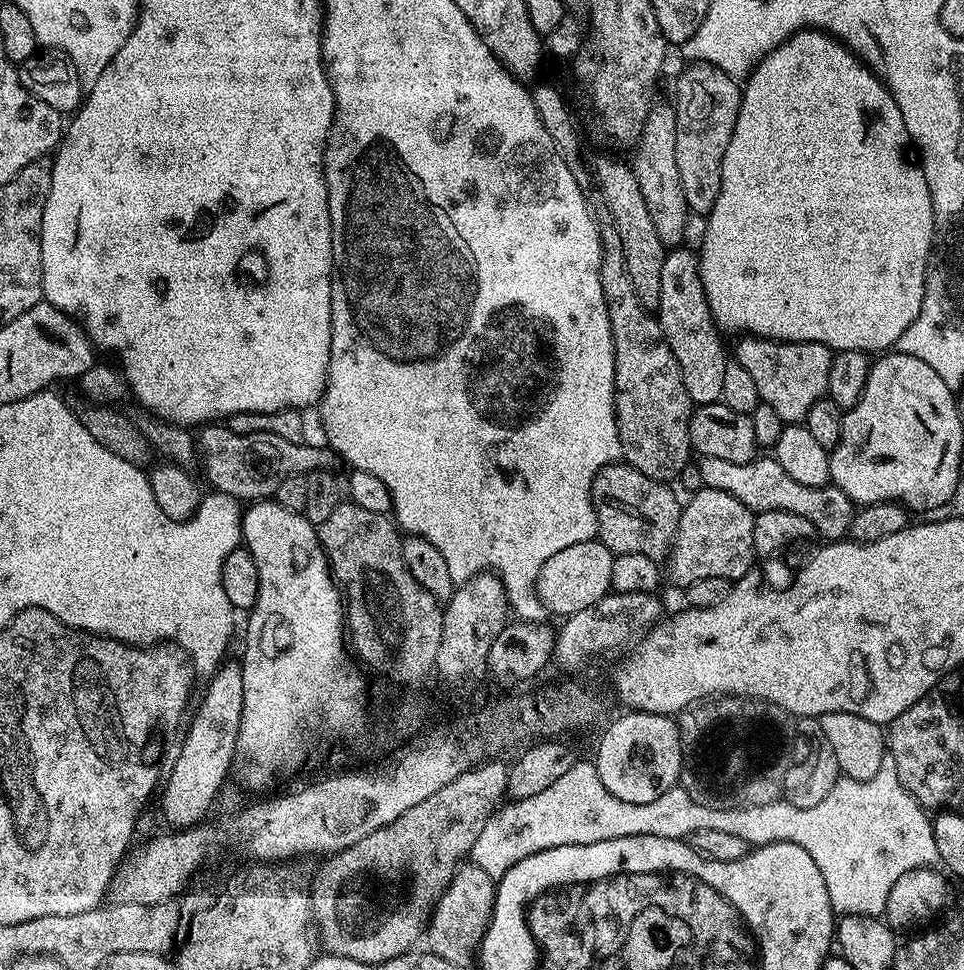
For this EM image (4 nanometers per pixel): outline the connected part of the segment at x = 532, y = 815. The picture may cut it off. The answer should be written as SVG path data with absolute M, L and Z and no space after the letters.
M885 754L878 774L869 780L850 780L841 778L836 781L834 790L818 802L818 806L799 808L781 798L766 806L746 806L730 810L714 810L710 806L702 806L686 794L679 786L668 788L654 802L639 804L638 802L622 802L602 786L595 770L580 772L573 770L562 774L546 790L528 798L505 803L492 813L486 826L482 826L482 834L474 838L474 846L470 853L471 863L477 864L486 874L499 878L510 870L514 862L526 858L535 852L541 852L554 846L570 846L571 844L589 844L590 842L606 842L614 838L626 838L638 834L654 834L658 838L674 838L684 840L690 838L698 830L723 830L742 838L750 846L773 844L774 842L794 842L794 846L802 846L810 858L818 866L822 878L826 882L826 890L830 894L833 913L840 916L884 916L886 898L890 898L890 890L894 890L894 882L915 868L927 868L938 861L938 846L934 846L934 834L929 813L920 807L920 803L911 796L898 782L898 770L894 766L894 758Z

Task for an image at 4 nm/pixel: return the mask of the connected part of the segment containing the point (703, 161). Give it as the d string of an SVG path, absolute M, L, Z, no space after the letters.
M692 62L688 69L676 80L676 161L678 162L678 178L682 182L682 194L686 194L686 202L693 213L700 218L707 217L709 210L718 202L718 194L722 190L722 158L726 154L726 146L730 142L730 134L734 134L734 126L738 122L740 109L741 85L730 74L726 74L717 64Z

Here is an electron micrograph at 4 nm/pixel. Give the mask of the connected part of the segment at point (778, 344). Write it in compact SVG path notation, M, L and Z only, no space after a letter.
M745 335L736 344L734 360L740 363L755 383L761 404L774 406L785 424L799 424L806 418L814 402L825 399L830 382L833 349L818 342L785 342Z

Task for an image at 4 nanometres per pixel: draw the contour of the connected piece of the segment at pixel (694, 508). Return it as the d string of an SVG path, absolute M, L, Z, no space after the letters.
M702 487L687 499L680 509L672 547L666 557L667 583L669 580L677 584L677 589L683 590L690 582L698 582L698 578L726 578L729 582L735 582L753 571L752 560L757 559L754 513L742 506L738 498L726 494L726 490Z

